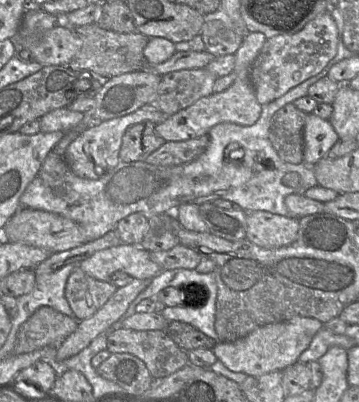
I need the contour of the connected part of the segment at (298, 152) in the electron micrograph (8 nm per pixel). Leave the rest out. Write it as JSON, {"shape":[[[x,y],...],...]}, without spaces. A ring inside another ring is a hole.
{"shape":[[[288,103],[270,120],[269,140],[284,162],[294,165],[304,162],[304,129],[307,115],[293,103]]]}

